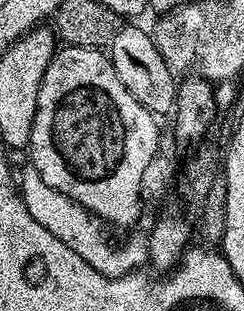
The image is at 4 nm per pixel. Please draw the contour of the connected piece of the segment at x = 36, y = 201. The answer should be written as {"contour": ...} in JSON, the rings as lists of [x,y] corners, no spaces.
{"contour":[[[24,164],[24,167],[18,170],[18,189],[20,199],[26,204],[26,212],[30,212],[30,216],[34,216],[34,220],[38,220],[38,224],[42,224],[46,232],[58,236],[58,240],[62,240],[66,248],[78,252],[78,256],[82,256],[82,260],[86,260],[90,268],[102,272],[107,278],[120,278],[123,274],[139,271],[143,267],[140,265],[148,262],[147,233],[132,234],[125,242],[115,246],[108,239],[109,231],[105,223],[62,192],[50,188],[50,184],[46,184],[46,180],[38,176],[38,168],[34,168],[31,164]]]}

